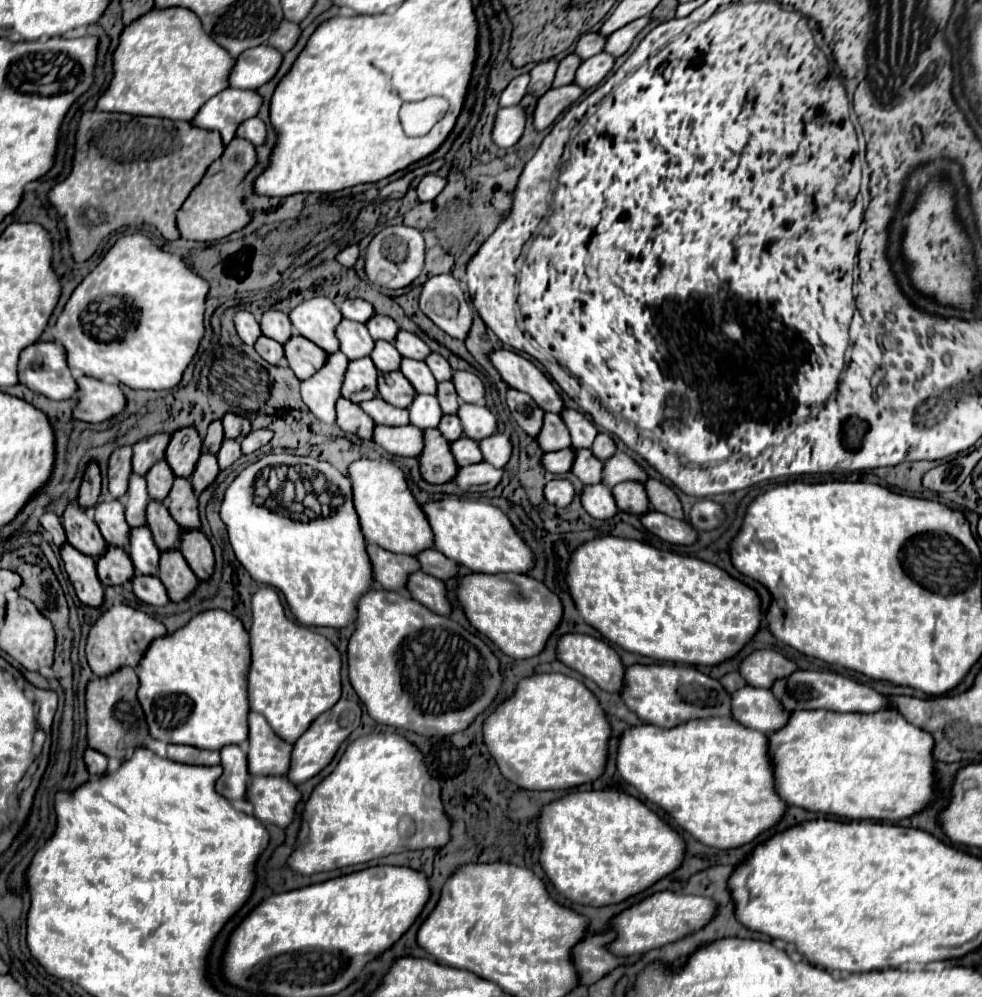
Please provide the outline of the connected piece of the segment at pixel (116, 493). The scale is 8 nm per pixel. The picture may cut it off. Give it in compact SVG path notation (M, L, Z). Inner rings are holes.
M131 447L115 449L115 453L109 459L109 493L115 499L121 499L127 495L127 485L131 477Z

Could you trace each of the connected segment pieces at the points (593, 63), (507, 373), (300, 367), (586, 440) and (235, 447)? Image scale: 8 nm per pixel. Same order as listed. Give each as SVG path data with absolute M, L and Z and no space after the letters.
M609 53L595 55L595 57L587 59L587 61L583 61L583 65L577 69L575 83L585 87L585 89L597 87L607 77L607 73L613 69L613 65L615 65L613 55L609 55Z
M501 349L491 353L491 361L513 389L529 393L539 407L545 407L545 411L565 409L563 397L559 389L553 385L553 379L531 359L525 359L515 351Z
M297 333L293 335L293 339L289 339L289 343L285 343L285 355L287 355L289 367L299 379L313 377L327 363L327 357L329 357L325 349L317 347L315 343L311 343L309 339Z
M565 409L561 413L561 417L565 419L565 423L569 427L569 433L573 435L573 447L585 449L585 447L593 445L599 429L597 429L597 425L587 415L583 415L581 411Z
M225 439L225 443L221 445L221 451L217 453L219 467L221 467L221 469L231 467L231 465L233 465L239 457L241 457L241 441L235 441L235 439Z

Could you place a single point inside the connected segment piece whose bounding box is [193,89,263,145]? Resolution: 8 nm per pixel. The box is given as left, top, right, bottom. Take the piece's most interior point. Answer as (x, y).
(225, 112)

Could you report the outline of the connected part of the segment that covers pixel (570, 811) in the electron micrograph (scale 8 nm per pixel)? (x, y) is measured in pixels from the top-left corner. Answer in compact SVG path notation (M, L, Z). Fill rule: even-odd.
M583 791L583 793L571 793L563 799L557 799L557 803L551 803L549 807L545 807L545 815L541 815L541 855L539 861L543 865L543 869L547 871L551 883L555 885L555 889L565 895L569 901L573 903L581 903L581 905L593 905L593 907L601 907L601 905L617 905L627 901L629 897L635 897L643 891L647 891L649 887L653 887L659 879L671 875L673 871L677 871L685 859L685 839L681 837L679 831L675 831L667 821L663 821L655 811L651 811L643 801L639 801L633 795L627 795L623 791Z

